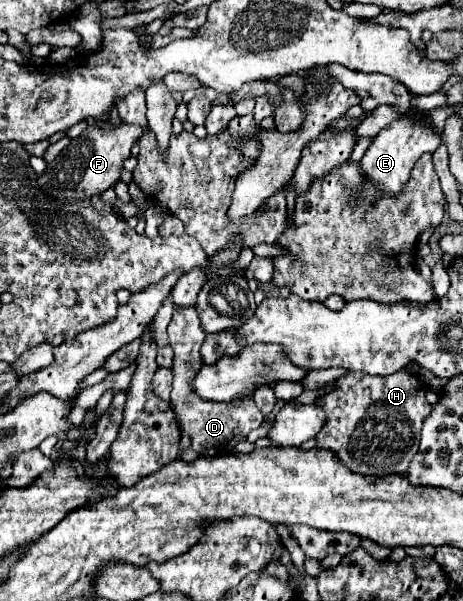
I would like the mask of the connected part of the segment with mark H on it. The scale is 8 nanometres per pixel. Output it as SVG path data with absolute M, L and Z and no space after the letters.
M405 369L385 377L347 371L335 381L333 391L315 401L327 415L323 429L315 437L317 447L335 451L351 471L363 475L405 473L417 455L423 419L433 409L425 397L425 389L419 375L407 373Z

